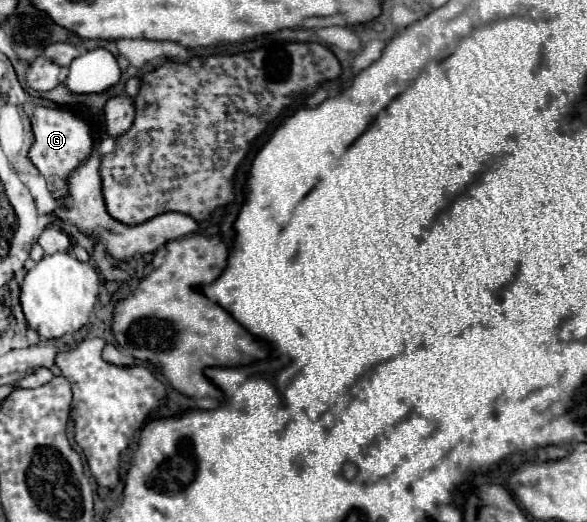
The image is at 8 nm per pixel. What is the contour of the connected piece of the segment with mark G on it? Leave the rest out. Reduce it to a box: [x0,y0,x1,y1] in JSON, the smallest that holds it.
[29,107,93,199]

